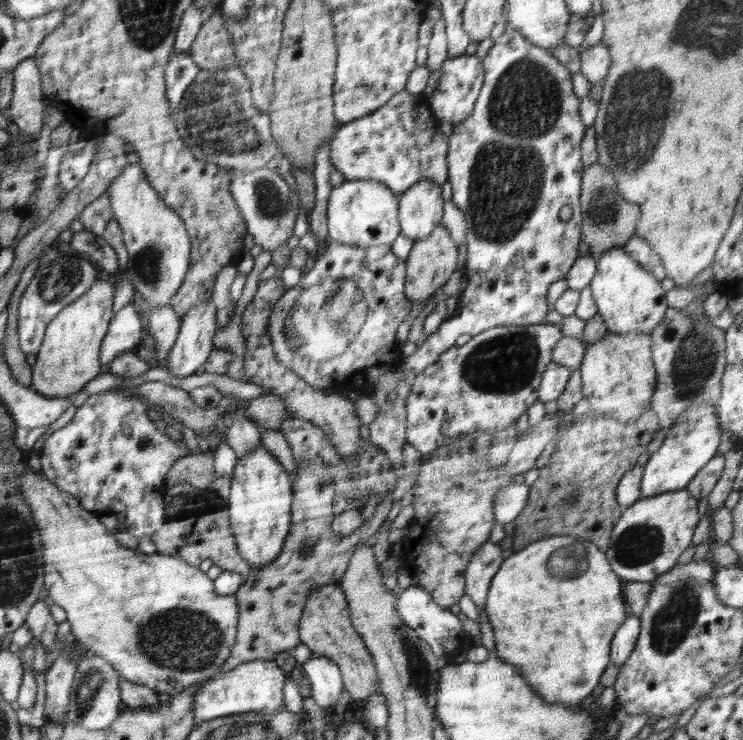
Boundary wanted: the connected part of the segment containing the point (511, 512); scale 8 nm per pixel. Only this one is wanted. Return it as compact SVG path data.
M522 483L504 486L494 496L494 519L500 524L514 522L526 506L530 485Z

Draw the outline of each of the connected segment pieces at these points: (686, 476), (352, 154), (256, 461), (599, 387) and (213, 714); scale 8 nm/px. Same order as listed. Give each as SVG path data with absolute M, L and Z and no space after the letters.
M710 403L691 405L676 423L673 423L660 448L651 454L650 460L643 466L640 499L686 488L694 476L718 455L717 448L722 428L719 426L714 405Z
M406 90L396 93L374 112L340 124L329 144L332 164L348 180L377 180L398 195L421 180L432 180L439 185L448 182L448 137L442 133L439 122L432 116L424 93L415 95Z
M264 446L237 460L231 478L226 510L238 554L254 568L262 568L278 556L290 535L292 486L289 474Z
M609 334L600 338L596 344L585 349L578 368L582 379L583 397L600 414L626 410L634 412L634 417L651 410L651 399L657 388L657 372L651 354L652 338L648 334L636 336Z
M256 659L239 664L233 670L210 678L192 699L192 714L196 723L236 715L244 711L266 711L274 714L284 709L285 673L271 659Z

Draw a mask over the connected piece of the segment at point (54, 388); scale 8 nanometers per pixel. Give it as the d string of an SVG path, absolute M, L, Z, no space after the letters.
M102 275L84 296L80 296L78 300L68 304L66 312L62 312L62 316L58 316L58 320L54 320L54 324L50 324L50 332L45 332L46 344L41 344L40 350L37 352L36 363L31 368L31 389L44 397L71 399L71 397L74 398L74 394L84 388L85 384L88 384L100 373L100 348L113 317L112 301L115 292L113 284L112 278Z

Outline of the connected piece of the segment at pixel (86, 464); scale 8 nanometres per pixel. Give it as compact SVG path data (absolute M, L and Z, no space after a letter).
M105 391L93 394L76 410L71 422L44 441L39 453L41 472L49 481L76 497L88 512L99 516L126 512L130 531L138 540L150 538L166 523L166 474L178 458L190 455L188 447L184 450L177 442L160 434L148 417L150 406L148 400L128 393Z

